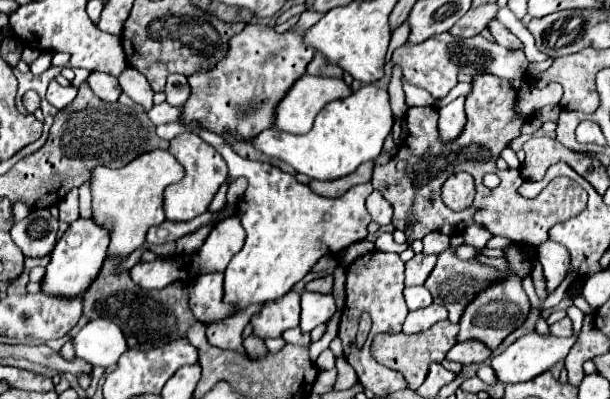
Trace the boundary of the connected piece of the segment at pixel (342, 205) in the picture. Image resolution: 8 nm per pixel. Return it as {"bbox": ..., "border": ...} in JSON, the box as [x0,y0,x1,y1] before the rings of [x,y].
{"bbox":[192,129,372,311],"border":[[[194,129],[192,133],[198,133],[206,143],[212,143],[226,159],[230,167],[229,183],[239,177],[248,179],[248,189],[238,203],[238,217],[246,231],[246,243],[224,271],[226,301],[238,305],[240,311],[248,305],[262,305],[280,299],[318,263],[320,257],[338,255],[352,243],[366,239],[366,227],[372,221],[364,205],[366,197],[372,193],[370,183],[352,187],[342,197],[326,199],[270,163],[238,157],[224,139],[214,133]]]}

